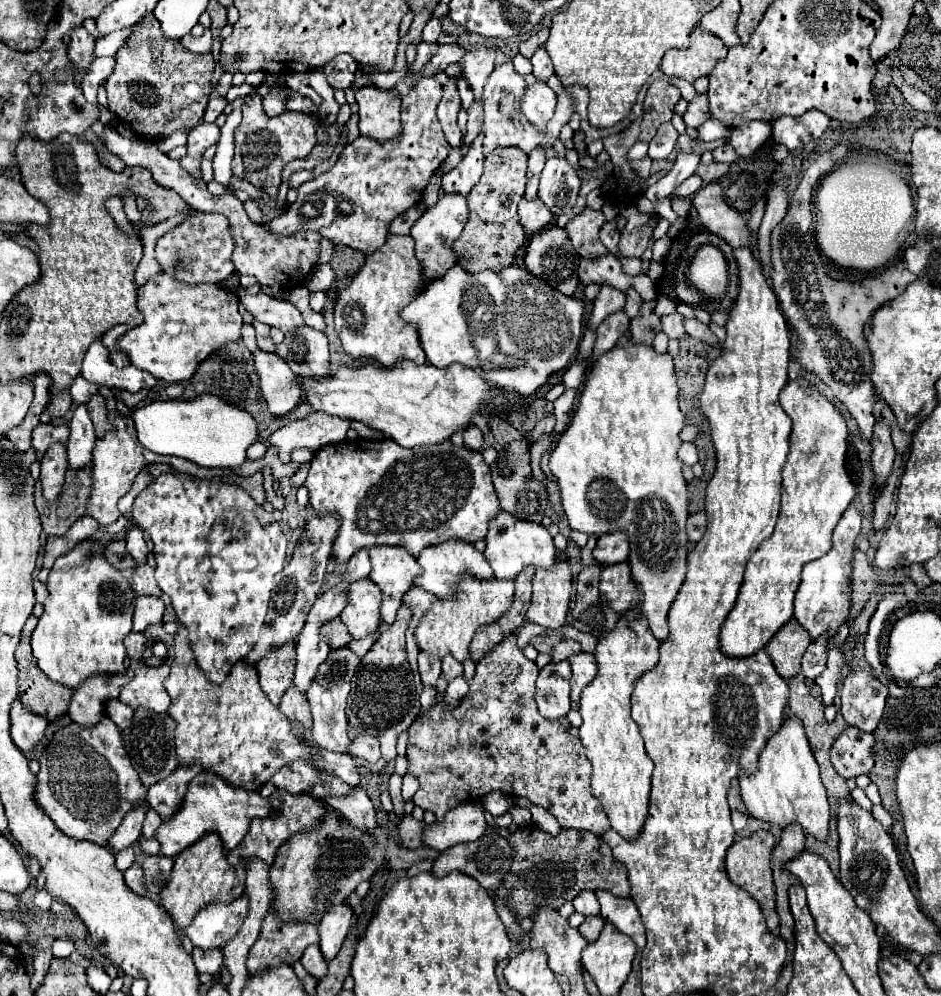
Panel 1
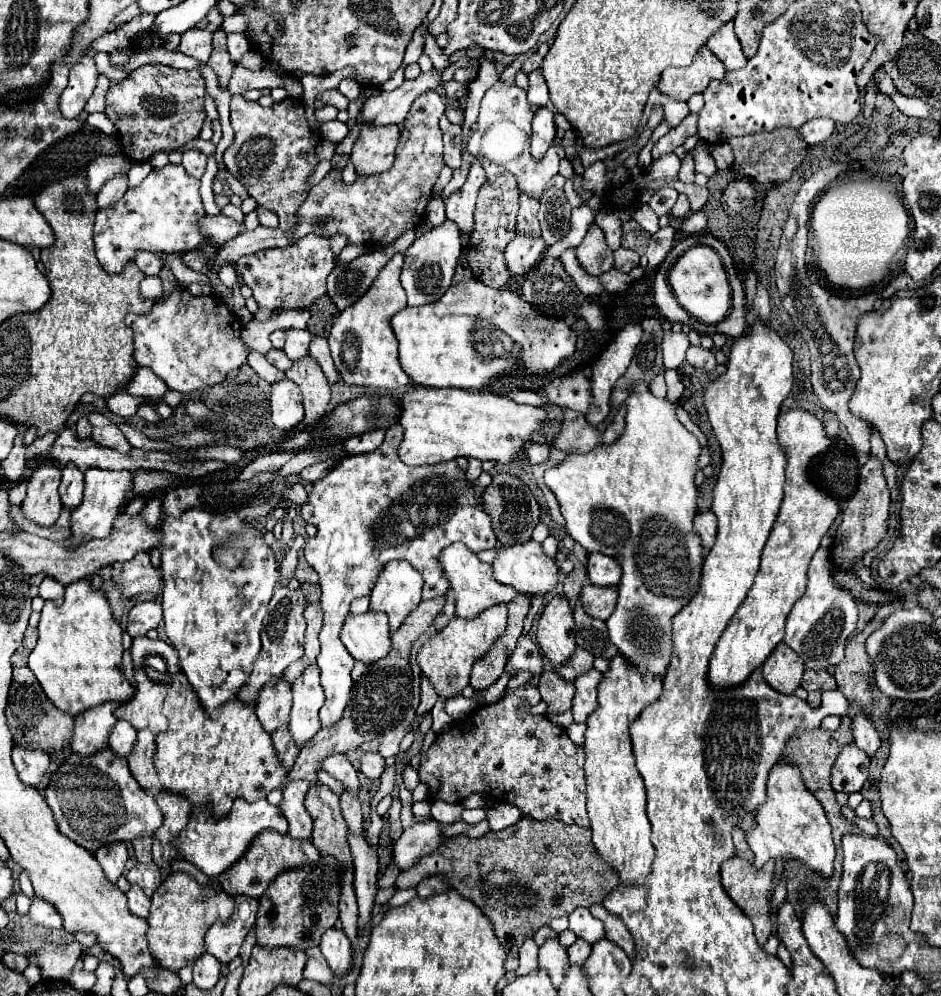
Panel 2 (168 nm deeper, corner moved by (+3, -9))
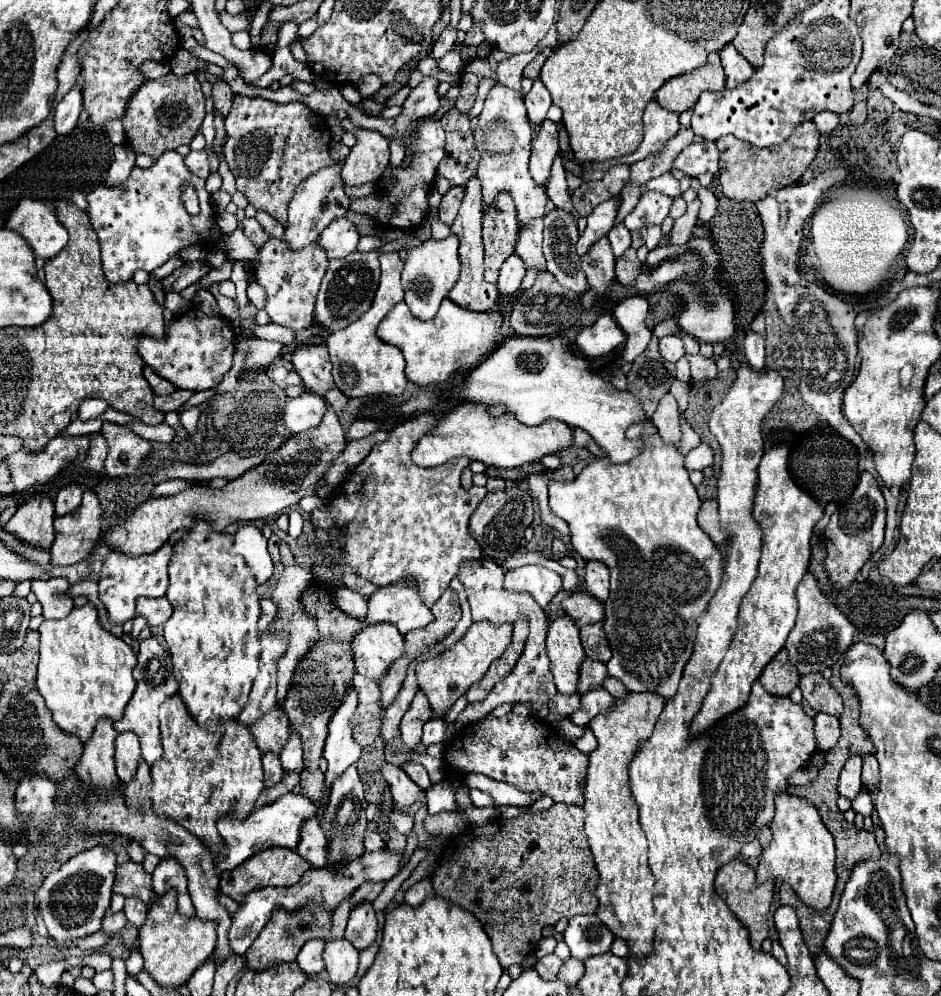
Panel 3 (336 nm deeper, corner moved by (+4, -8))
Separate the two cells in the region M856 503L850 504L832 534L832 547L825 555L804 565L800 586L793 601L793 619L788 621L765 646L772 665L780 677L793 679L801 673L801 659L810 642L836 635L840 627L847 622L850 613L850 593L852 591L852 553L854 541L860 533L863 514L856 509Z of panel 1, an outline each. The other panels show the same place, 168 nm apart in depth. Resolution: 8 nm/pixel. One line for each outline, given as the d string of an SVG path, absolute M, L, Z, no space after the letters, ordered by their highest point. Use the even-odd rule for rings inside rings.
M856 503L850 504L832 534L832 547L825 555L804 565L800 586L793 601L793 618L810 635L811 642L836 635L840 627L847 622L850 613L850 593L852 591L852 553L854 541L860 533L863 514L856 509Z
M794 618L778 630L765 650L780 677L788 681L801 673L801 659L810 642L810 635Z

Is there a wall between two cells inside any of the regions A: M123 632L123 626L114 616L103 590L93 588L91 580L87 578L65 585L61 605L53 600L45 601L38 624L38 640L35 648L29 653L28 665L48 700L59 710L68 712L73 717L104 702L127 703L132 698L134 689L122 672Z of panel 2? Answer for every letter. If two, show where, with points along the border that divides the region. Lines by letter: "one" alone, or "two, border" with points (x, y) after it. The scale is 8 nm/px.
A: one

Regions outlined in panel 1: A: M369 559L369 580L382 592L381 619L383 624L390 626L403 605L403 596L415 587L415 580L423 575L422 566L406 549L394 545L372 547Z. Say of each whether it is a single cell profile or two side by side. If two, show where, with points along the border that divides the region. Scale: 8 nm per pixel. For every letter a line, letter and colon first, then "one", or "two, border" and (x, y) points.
A: one

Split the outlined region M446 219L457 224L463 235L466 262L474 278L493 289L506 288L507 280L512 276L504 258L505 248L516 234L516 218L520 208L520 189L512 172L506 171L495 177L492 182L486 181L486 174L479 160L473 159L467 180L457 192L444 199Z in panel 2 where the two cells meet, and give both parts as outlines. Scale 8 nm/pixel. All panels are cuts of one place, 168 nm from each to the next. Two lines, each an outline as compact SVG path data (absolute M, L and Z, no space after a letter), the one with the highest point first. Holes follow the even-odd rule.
M473 159L472 166L468 172L467 180L457 192L453 192L444 199L446 219L457 224L463 238L467 238L474 226L474 210L476 197L483 183L486 181L486 174L479 160Z
M506 171L492 182L485 181L476 197L474 226L464 240L466 262L474 278L493 289L506 288L512 276L504 258L505 248L516 234L516 218L520 208L520 189L512 172Z

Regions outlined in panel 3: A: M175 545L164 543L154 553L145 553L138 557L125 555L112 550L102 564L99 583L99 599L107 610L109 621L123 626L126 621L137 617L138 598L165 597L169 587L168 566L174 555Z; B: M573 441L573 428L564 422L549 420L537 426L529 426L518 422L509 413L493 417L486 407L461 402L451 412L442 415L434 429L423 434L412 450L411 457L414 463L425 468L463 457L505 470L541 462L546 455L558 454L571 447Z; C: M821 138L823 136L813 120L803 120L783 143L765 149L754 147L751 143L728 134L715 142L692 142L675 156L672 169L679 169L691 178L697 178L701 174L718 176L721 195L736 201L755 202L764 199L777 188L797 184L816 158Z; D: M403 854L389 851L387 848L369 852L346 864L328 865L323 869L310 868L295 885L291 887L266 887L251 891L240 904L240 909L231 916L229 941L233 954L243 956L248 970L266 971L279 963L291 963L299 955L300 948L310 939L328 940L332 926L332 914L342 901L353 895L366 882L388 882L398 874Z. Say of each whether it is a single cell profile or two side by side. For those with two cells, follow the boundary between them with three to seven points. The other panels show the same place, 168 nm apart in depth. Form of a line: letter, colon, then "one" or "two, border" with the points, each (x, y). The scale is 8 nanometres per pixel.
A: one
B: one
C: two, border (715, 141), (718, 151), (718, 176)
D: two, border (331, 914), (318, 905), (293, 912), (277, 909), (243, 956)

